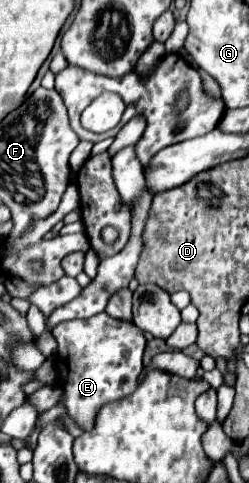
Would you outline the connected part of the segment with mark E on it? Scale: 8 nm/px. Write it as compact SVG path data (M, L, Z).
M107 313L89 319L71 319L53 327L59 343L59 357L67 365L57 365L59 385L65 389L65 405L69 415L85 429L93 429L97 411L117 399L131 395L137 389L137 377L143 369L145 337L139 327L129 321L113 319Z

